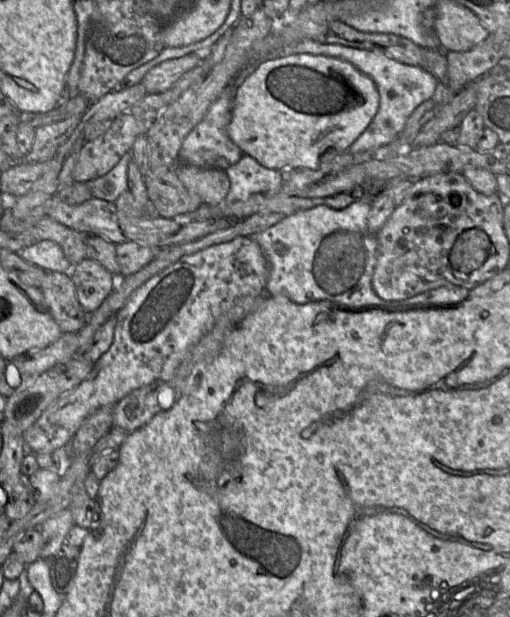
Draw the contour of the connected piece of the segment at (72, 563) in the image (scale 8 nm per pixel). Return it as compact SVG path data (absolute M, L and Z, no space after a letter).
M62 544L61 548L45 560L49 566L53 588L60 595L66 595L75 574L80 547Z

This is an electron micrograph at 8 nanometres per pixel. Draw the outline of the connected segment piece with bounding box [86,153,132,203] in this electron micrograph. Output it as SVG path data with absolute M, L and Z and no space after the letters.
M126 153L107 174L86 182L92 198L114 203L128 189L127 171L131 160L131 153Z

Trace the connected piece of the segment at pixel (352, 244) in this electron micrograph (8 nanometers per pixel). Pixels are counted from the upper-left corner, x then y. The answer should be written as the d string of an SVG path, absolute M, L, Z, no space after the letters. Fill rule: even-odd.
M365 180L363 188L366 189L366 196L344 209L336 210L326 205L318 205L287 215L277 224L251 235L262 248L268 262L266 294L282 294L297 304L329 300L353 308L383 307L383 302L387 301L380 298L372 288L372 276L378 257L378 240L376 234L369 230L368 216L372 201L389 182Z

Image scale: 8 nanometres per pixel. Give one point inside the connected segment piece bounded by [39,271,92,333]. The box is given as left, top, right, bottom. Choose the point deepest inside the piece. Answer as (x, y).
(58, 290)

